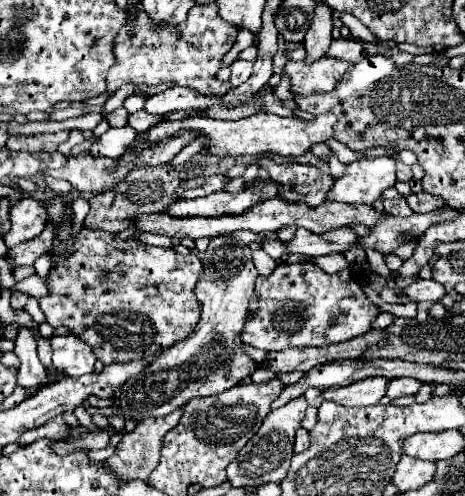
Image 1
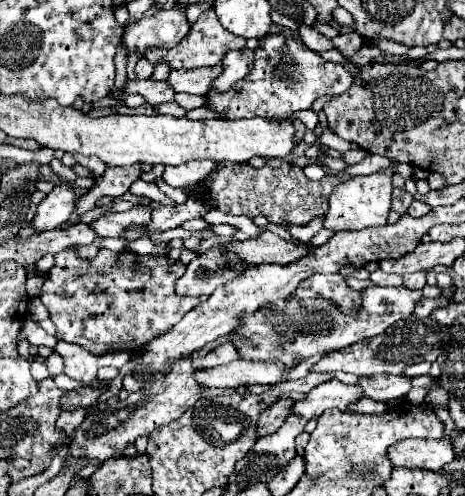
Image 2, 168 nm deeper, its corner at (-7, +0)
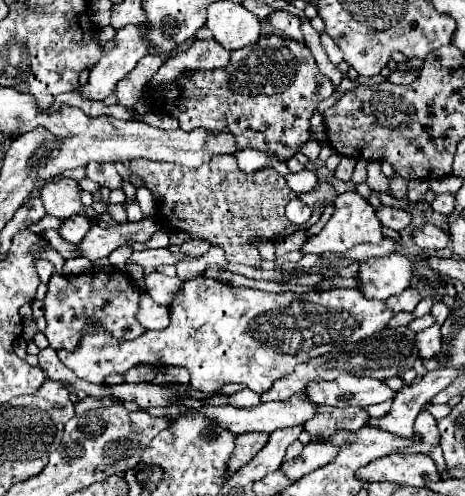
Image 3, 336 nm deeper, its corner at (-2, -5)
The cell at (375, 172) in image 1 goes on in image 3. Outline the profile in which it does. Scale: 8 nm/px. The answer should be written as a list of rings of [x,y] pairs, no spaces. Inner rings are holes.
[[[348,191],[336,197],[334,201],[334,213],[330,217],[330,221],[326,223],[326,227],[310,237],[304,245],[302,245],[302,253],[340,253],[340,251],[348,251],[350,247],[358,245],[358,243],[380,243],[382,241],[382,231],[380,231],[380,221],[376,217],[374,207],[368,203],[366,197],[362,197],[356,191]]]

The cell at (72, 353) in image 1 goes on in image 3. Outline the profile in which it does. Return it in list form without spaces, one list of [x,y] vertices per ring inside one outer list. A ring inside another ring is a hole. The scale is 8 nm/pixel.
[[[196,277],[186,281],[184,291],[176,297],[170,307],[170,325],[162,331],[146,331],[142,337],[132,341],[118,341],[106,333],[100,325],[90,325],[76,351],[60,349],[60,361],[80,379],[92,383],[104,383],[112,373],[126,373],[138,363],[148,363],[154,367],[162,365],[182,365],[190,371],[190,385],[196,391],[212,393],[228,383],[244,383],[258,395],[266,393],[274,381],[290,375],[296,365],[306,359],[344,347],[346,343],[356,343],[388,327],[394,313],[386,303],[378,299],[366,299],[358,289],[332,289],[332,291],[312,291],[312,293],[268,293],[248,287],[224,285],[210,277]]]

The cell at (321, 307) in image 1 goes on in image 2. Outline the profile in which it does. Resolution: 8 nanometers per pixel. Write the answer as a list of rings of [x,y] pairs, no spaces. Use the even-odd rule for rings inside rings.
[[[315,274],[299,284],[293,298],[331,298],[341,310],[359,306],[359,292],[351,290],[341,274]]]

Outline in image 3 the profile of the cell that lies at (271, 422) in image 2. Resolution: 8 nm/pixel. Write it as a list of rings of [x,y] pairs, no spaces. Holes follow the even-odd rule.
[[[246,433],[236,437],[236,449],[230,455],[230,475],[246,465],[268,441],[268,433]]]

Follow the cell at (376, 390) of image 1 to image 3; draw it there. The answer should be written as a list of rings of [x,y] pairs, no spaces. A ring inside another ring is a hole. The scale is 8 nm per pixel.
[[[292,395],[288,401],[278,401],[278,403],[260,403],[256,407],[202,407],[202,409],[190,409],[190,411],[200,411],[210,419],[216,419],[216,423],[234,435],[246,433],[246,431],[266,431],[272,433],[276,429],[286,429],[286,427],[296,427],[304,425],[308,419],[312,419],[318,413],[318,405],[310,401],[308,395]]]

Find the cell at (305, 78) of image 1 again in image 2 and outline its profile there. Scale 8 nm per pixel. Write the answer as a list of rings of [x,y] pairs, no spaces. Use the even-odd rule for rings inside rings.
[[[267,34],[259,40],[259,46],[253,50],[255,60],[251,72],[235,82],[227,92],[211,90],[207,94],[207,106],[221,114],[225,120],[253,118],[261,116],[267,120],[283,122],[291,120],[293,112],[311,108],[313,100],[325,94],[343,94],[351,88],[353,76],[341,64],[327,62],[309,50],[303,42],[295,42],[287,34]]]

